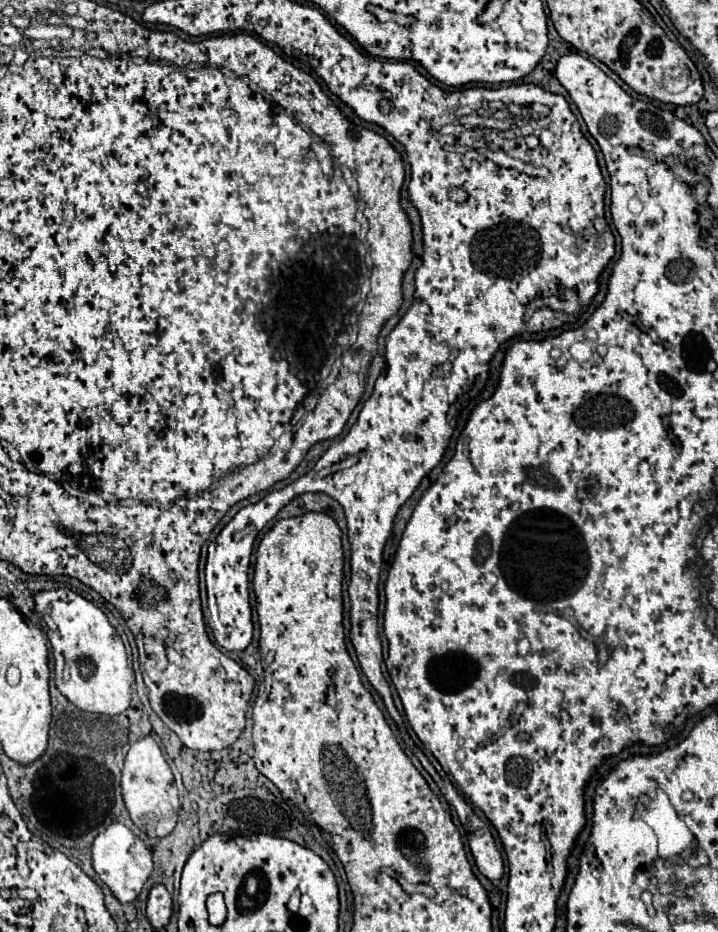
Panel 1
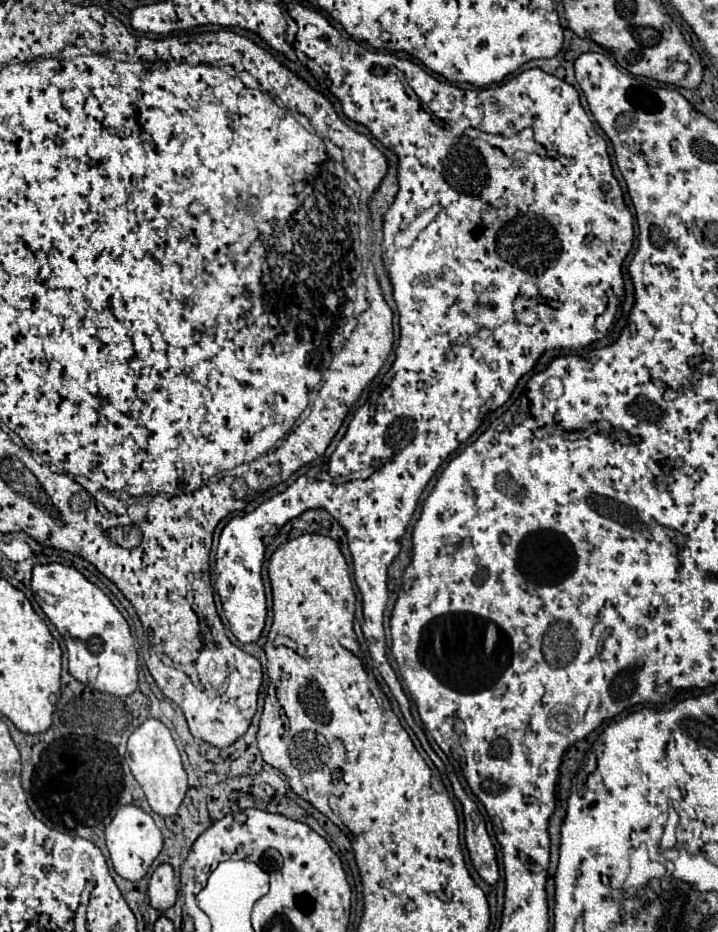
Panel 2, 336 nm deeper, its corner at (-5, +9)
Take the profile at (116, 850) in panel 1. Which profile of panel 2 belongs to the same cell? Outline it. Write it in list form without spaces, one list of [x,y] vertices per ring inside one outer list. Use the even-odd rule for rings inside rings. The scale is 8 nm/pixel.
[[[123,805],[117,811],[113,821],[105,829],[105,839],[107,839],[107,849],[109,849],[115,871],[129,881],[139,881],[141,877],[145,877],[147,869],[151,867],[151,863],[157,859],[157,855],[163,849],[163,837],[153,817],[135,805]]]

